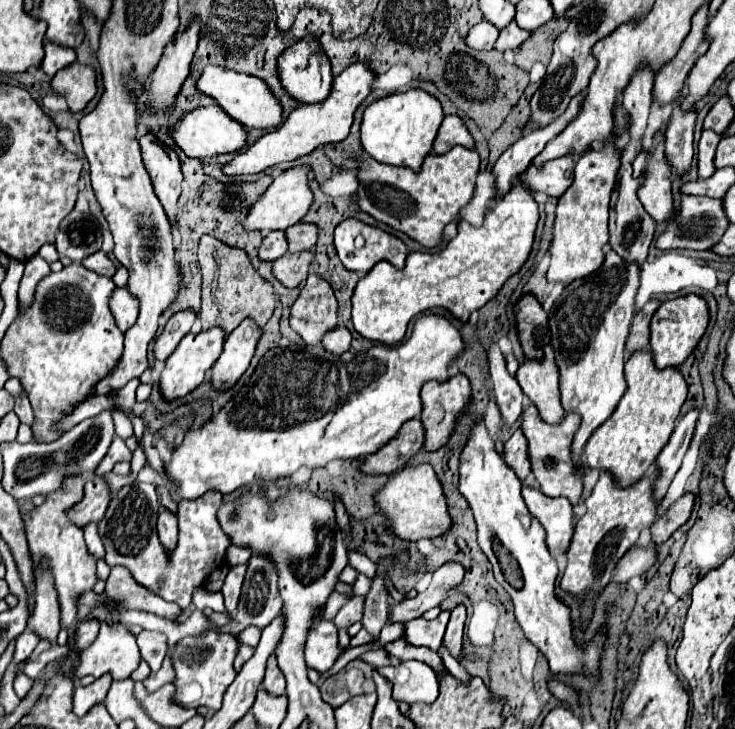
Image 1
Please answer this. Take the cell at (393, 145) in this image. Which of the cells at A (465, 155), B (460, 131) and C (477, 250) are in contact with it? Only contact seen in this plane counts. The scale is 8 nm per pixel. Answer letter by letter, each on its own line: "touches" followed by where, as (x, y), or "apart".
A: touches (399, 166)
B: touches (436, 133)
C: apart

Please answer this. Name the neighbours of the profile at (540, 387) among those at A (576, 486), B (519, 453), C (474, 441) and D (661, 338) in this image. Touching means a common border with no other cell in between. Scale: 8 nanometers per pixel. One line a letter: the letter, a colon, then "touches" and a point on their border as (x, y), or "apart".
A: touches (541, 418)
B: apart
C: apart
D: apart

